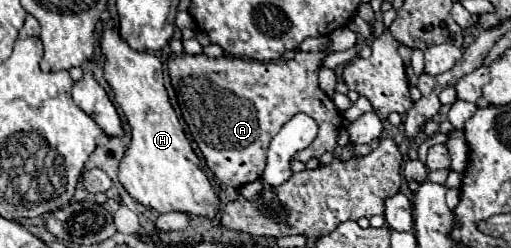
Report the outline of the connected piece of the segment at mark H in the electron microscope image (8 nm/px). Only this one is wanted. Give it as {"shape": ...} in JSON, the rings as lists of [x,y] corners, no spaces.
{"shape":[[[109,26],[101,36],[101,52],[105,58],[103,76],[121,106],[129,126],[131,142],[119,164],[119,182],[123,188],[147,208],[157,212],[189,212],[191,216],[215,216],[219,198],[207,174],[199,168],[179,118],[169,102],[163,86],[163,66],[151,52],[133,50],[119,34],[117,26]]]}

